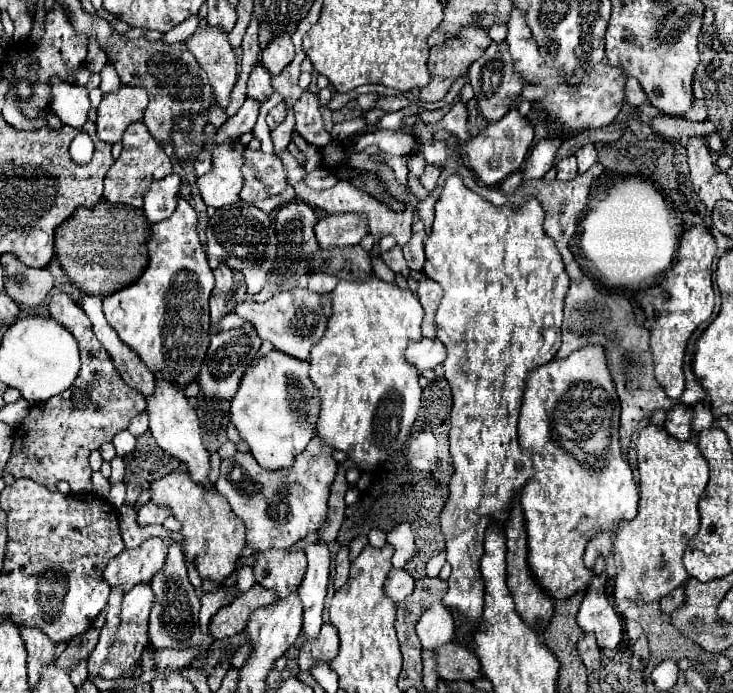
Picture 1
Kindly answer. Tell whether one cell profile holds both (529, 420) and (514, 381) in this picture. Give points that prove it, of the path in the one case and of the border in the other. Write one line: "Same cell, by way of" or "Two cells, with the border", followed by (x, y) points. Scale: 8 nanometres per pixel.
Two cells, with the border (519, 496), (525, 484), (534, 476), (531, 455), (521, 448), (518, 439), (518, 421), (526, 381), (533, 370), (556, 359)

